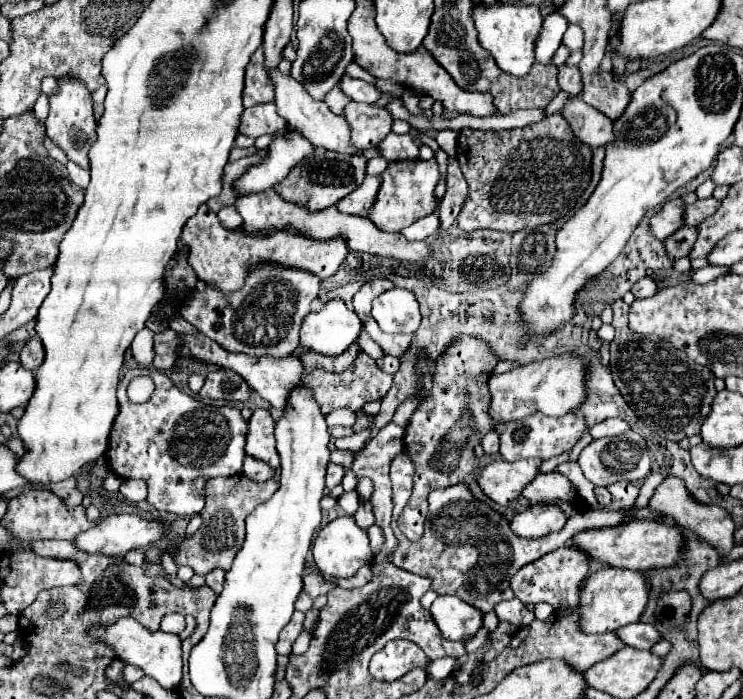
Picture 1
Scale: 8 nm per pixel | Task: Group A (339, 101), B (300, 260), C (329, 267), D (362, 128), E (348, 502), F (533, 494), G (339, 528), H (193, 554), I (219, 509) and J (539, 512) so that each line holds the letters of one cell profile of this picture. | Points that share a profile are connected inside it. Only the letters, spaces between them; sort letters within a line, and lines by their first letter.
A
B C
D
E
F
G
H I
J

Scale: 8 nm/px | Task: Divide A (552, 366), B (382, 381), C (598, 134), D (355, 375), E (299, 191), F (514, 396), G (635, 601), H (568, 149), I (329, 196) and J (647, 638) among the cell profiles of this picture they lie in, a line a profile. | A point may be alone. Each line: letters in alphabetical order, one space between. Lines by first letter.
A F
B D
C
E I
G
H
J

